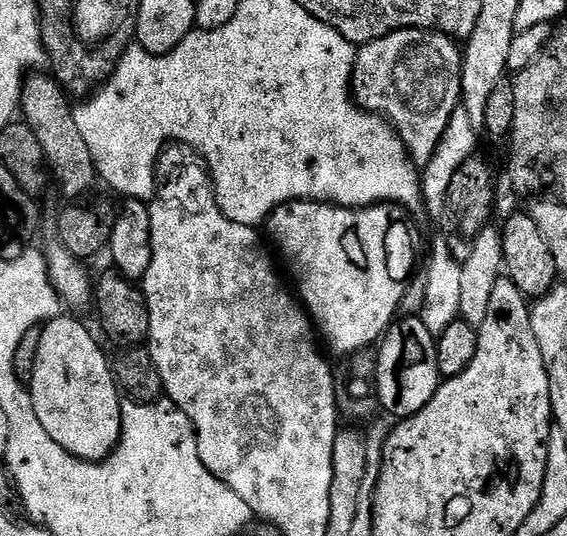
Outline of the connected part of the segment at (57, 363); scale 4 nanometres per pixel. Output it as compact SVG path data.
M66 318L51 319L42 327L40 349L36 352L36 369L29 377L28 390L36 409L36 417L40 417L40 425L44 425L48 437L52 437L56 445L60 445L76 458L97 463L110 457L122 437L124 399L120 394L118 381L114 378L111 356L102 352L93 333L80 320Z

